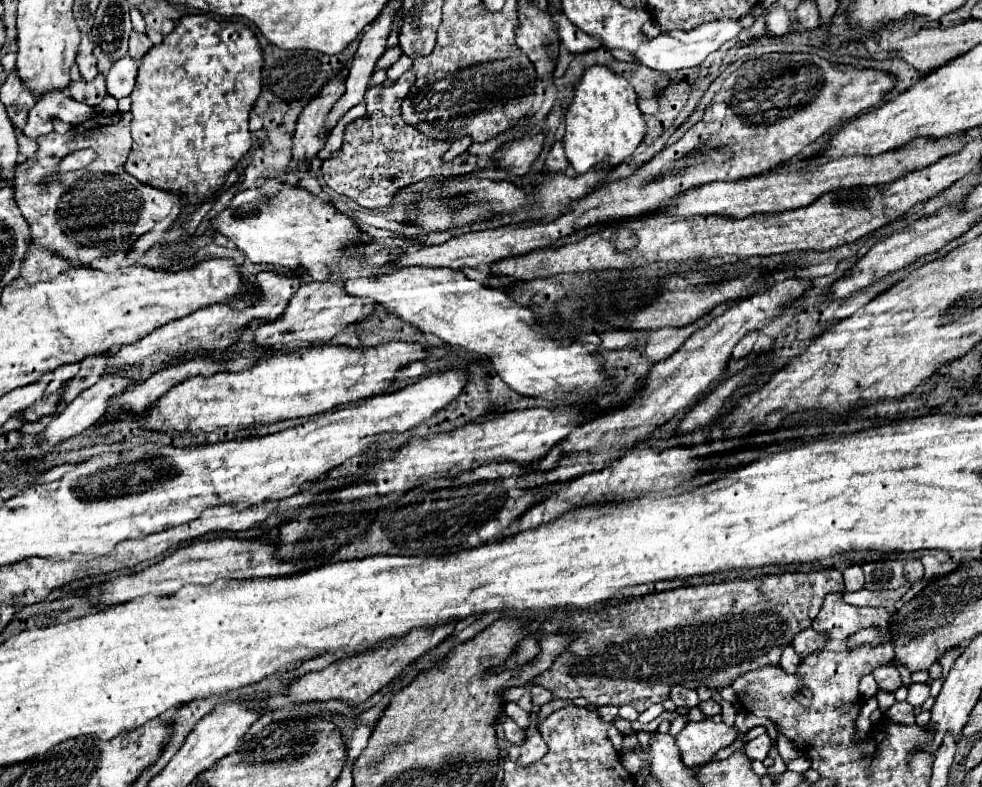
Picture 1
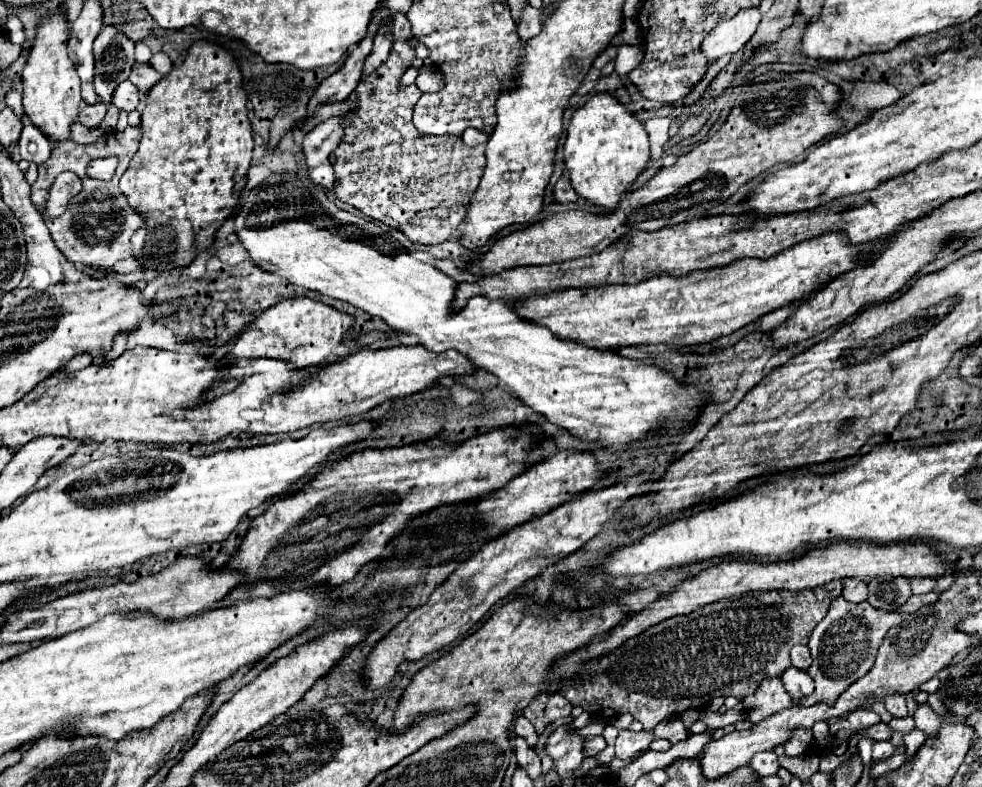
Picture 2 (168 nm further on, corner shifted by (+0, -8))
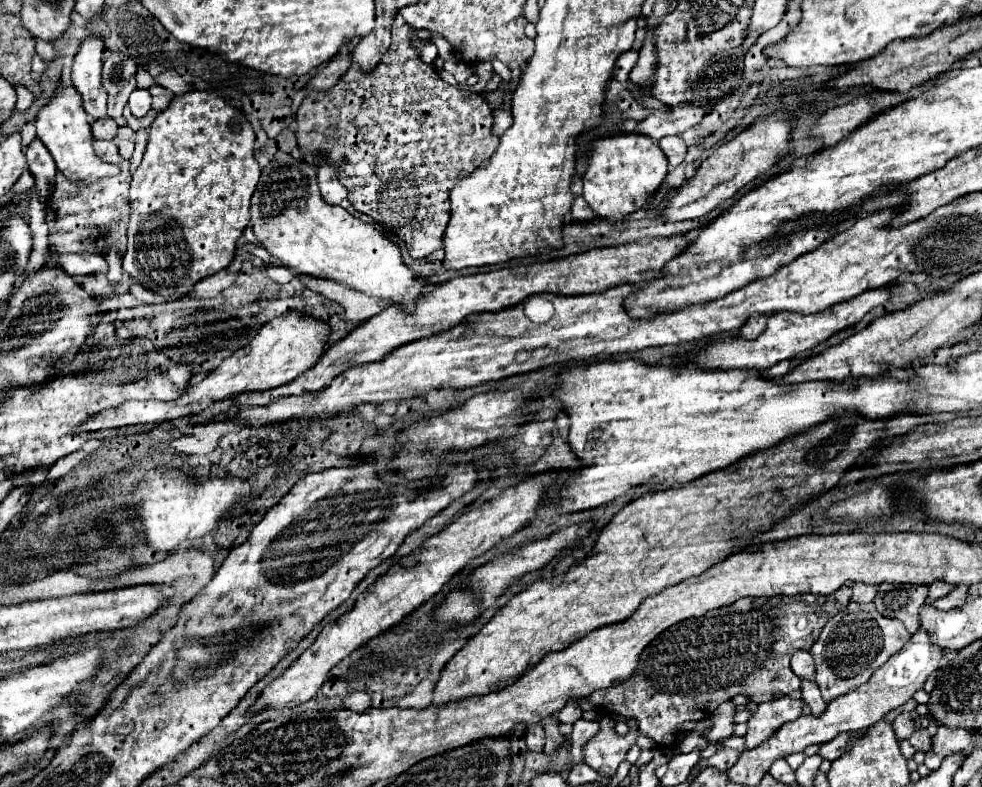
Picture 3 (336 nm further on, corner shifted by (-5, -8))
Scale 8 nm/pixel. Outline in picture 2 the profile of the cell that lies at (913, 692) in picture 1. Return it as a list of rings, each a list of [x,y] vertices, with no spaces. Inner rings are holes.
[[[919,703],[919,705],[917,705],[917,711],[915,711],[915,715],[913,715],[913,719],[915,719],[917,729],[925,731],[927,737],[935,737],[935,735],[937,735],[941,717],[929,707],[929,703]]]

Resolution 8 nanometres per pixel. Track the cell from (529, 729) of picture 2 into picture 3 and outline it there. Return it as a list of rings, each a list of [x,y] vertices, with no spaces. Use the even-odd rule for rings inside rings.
[[[530,725],[526,731],[526,745],[530,751],[542,751],[544,749],[544,729],[542,725]]]

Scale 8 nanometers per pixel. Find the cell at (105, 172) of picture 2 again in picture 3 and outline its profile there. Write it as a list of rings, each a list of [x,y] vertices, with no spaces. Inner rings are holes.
[[[58,83],[56,97],[44,106],[36,119],[36,131],[38,131],[38,139],[46,145],[46,149],[54,157],[58,171],[64,173],[66,179],[80,181],[80,183],[92,183],[102,177],[118,173],[118,167],[100,161],[92,153],[94,151],[92,149],[92,129],[88,123],[90,117],[86,113],[82,113],[80,105],[82,105],[82,101],[78,97],[78,91],[72,85],[62,87],[62,83]]]

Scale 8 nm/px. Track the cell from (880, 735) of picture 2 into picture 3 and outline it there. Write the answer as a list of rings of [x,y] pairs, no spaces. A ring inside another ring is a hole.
[[[842,733],[842,737],[836,737],[834,741],[828,741],[828,743],[824,743],[822,747],[820,747],[820,751],[818,751],[818,755],[822,757],[822,759],[828,759],[828,761],[834,761],[834,759],[838,759],[842,753],[844,753],[844,747],[854,739],[854,735],[858,737],[858,735],[862,735],[862,733]]]

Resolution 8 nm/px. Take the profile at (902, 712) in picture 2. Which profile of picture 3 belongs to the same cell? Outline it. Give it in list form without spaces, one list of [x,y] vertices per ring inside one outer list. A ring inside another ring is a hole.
[[[916,711],[902,713],[894,719],[894,731],[898,739],[910,739],[910,735],[918,729],[920,729],[920,717]]]

